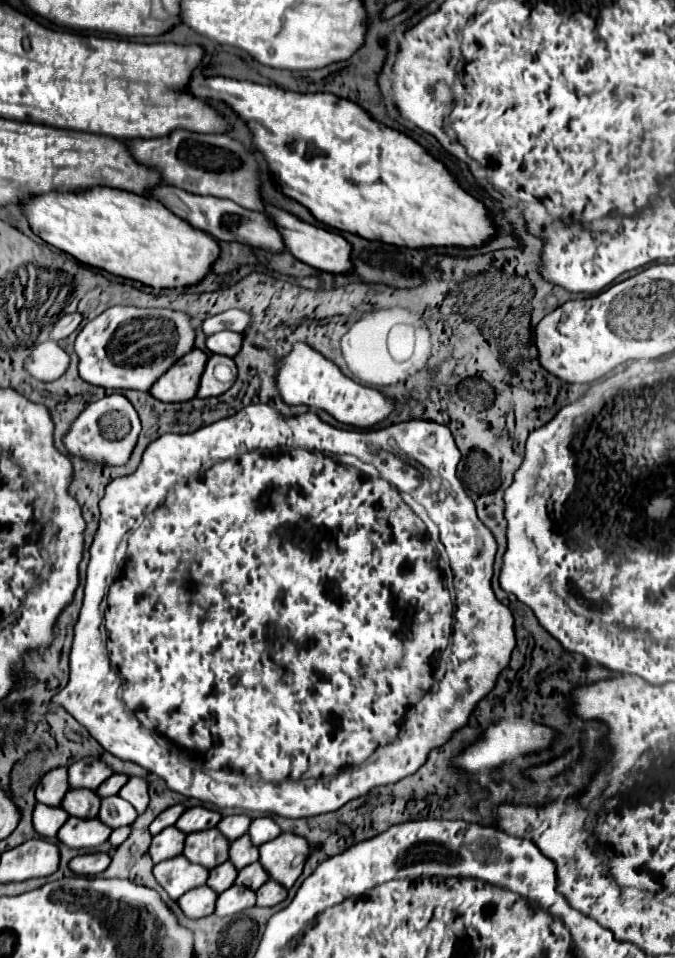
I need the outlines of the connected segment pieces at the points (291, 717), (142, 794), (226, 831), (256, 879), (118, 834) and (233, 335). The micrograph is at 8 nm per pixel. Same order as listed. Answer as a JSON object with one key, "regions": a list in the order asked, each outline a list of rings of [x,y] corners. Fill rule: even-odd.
{"regions":[[[[251,404],[251,406],[243,408],[243,410],[239,410],[235,416],[229,416],[229,418],[225,418],[225,420],[219,420],[219,422],[213,422],[213,424],[209,424],[209,426],[203,426],[203,428],[191,432],[191,434],[163,434],[161,438],[153,440],[153,442],[147,446],[147,450],[143,452],[143,460],[141,460],[137,472],[131,474],[131,476],[113,480],[113,482],[105,488],[105,496],[103,496],[103,500],[99,502],[101,520],[99,520],[99,528],[97,528],[95,540],[93,540],[93,544],[91,544],[91,548],[89,548],[91,560],[89,560],[89,566],[87,566],[85,598],[83,598],[83,606],[81,606],[79,620],[77,620],[77,624],[75,624],[75,640],[73,640],[73,648],[71,648],[71,678],[69,678],[69,684],[67,684],[59,694],[53,696],[53,702],[59,704],[59,706],[63,706],[63,708],[65,708],[79,724],[83,724],[83,726],[89,730],[89,734],[91,734],[107,752],[111,752],[113,756],[117,756],[117,758],[121,758],[121,760],[135,762],[135,764],[143,766],[145,770],[149,770],[149,772],[161,776],[161,778],[167,782],[167,786],[169,786],[171,790],[179,792],[179,794],[183,794],[183,796],[191,796],[191,798],[197,798],[197,800],[201,800],[201,802],[211,802],[211,804],[215,804],[215,806],[219,806],[219,808],[225,808],[225,806],[227,806],[227,808],[241,808],[245,813],[269,812],[269,814],[279,814],[279,816],[285,816],[285,818],[307,818],[307,816],[317,816],[317,814],[327,814],[327,812],[339,810],[343,804],[347,804],[347,802],[353,800],[353,798],[365,796],[365,794],[367,794],[371,788],[375,788],[375,786],[393,784],[393,782],[399,782],[399,780],[405,778],[405,776],[415,774],[415,772],[423,766],[423,762],[427,760],[429,750],[433,750],[433,748],[441,746],[443,742],[447,742],[449,736],[451,736],[457,728],[463,728],[463,726],[467,724],[469,714],[473,712],[473,708],[477,706],[477,702],[495,686],[495,680],[497,680],[499,672],[509,664],[511,652],[513,652],[513,648],[515,648],[513,614],[511,614],[511,610],[509,610],[507,606],[503,606],[503,604],[495,598],[493,588],[491,588],[493,560],[495,560],[495,552],[497,552],[497,542],[495,542],[495,536],[489,534],[489,530],[485,530],[485,524],[477,518],[473,500],[465,494],[463,484],[461,484],[461,482],[457,480],[457,476],[455,476],[455,468],[457,468],[459,460],[461,460],[461,454],[459,454],[459,450],[457,450],[457,444],[455,444],[455,440],[453,440],[453,436],[451,436],[451,432],[449,432],[449,428],[443,426],[443,424],[435,424],[435,422],[429,422],[429,420],[411,420],[411,422],[401,422],[401,424],[387,426],[387,428],[383,428],[383,430],[366,429],[357,430],[356,432],[353,430],[339,430],[339,428],[335,428],[335,426],[331,426],[331,424],[325,424],[325,422],[321,422],[321,420],[317,418],[315,412],[301,414],[299,418],[281,418],[281,416],[279,416],[271,406],[267,406],[267,404]],[[307,440],[311,440],[311,448],[307,448],[307,444],[305,444]],[[446,561],[449,562],[453,576],[455,576],[455,580],[453,580],[455,589],[455,624],[453,624],[453,638],[451,638],[453,600],[451,600],[451,596],[449,596],[449,590],[439,590],[439,582],[441,582],[439,578],[443,578],[443,584],[445,584],[445,576],[443,576],[443,572],[441,572],[441,566]],[[449,638],[451,638],[449,670],[441,670],[441,658],[439,658],[437,654],[447,648]],[[177,642],[183,642],[183,644],[187,644],[189,648],[187,648],[187,650],[177,650]],[[431,654],[433,654],[433,664],[437,664],[437,670],[439,670],[439,684],[435,684],[435,676],[431,678]],[[419,700],[423,702],[423,712],[421,712],[421,716],[417,716],[417,722],[405,722],[405,712],[407,712],[411,706],[415,706]],[[179,754],[191,754],[193,760],[181,762],[181,756],[179,756]],[[209,770],[235,774],[233,780],[239,780],[239,782],[235,782],[235,784],[225,782],[225,780],[223,780],[223,782],[217,782],[217,780],[213,780],[213,778],[209,776]]],[[[129,778],[129,782],[119,790],[119,796],[125,798],[137,810],[137,814],[143,814],[149,804],[145,778]]],[[[239,814],[239,816],[227,816],[227,818],[223,818],[217,824],[217,828],[219,828],[219,832],[225,838],[229,838],[229,842],[233,842],[233,840],[237,840],[239,836],[243,836],[247,832],[249,824],[251,824],[251,818],[245,816],[245,814]]],[[[253,862],[253,864],[245,866],[243,870],[239,870],[239,876],[237,876],[235,884],[237,884],[237,886],[245,886],[245,888],[249,888],[249,890],[257,890],[257,888],[261,888],[267,880],[269,880],[269,876],[267,876],[267,872],[263,870],[263,866],[261,866],[259,862]]],[[[123,826],[123,828],[117,828],[117,830],[113,830],[111,832],[111,836],[109,836],[109,844],[111,844],[111,850],[115,850],[117,846],[121,846],[125,840],[127,840],[127,836],[129,836],[129,826]]],[[[217,332],[207,336],[207,348],[213,354],[223,354],[223,356],[235,356],[241,348],[241,340],[243,336],[237,332]]]]}

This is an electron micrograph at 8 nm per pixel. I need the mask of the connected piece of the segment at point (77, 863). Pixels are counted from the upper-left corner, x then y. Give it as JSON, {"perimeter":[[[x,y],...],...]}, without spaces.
{"perimeter":[[[81,854],[81,856],[75,856],[71,862],[69,862],[69,868],[71,872],[79,874],[79,876],[95,876],[99,872],[103,872],[107,866],[109,866],[111,858],[109,854]]]}

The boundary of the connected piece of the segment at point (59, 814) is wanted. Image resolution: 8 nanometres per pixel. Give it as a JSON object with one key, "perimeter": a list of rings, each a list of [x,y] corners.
{"perimeter":[[[37,804],[33,810],[33,828],[37,834],[41,834],[45,838],[53,838],[53,836],[57,836],[59,826],[63,826],[67,818],[69,818],[69,814],[61,806]]]}

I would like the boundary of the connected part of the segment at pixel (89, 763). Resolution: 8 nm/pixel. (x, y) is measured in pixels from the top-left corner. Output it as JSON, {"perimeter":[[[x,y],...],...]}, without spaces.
{"perimeter":[[[83,758],[69,766],[69,788],[97,790],[113,772],[95,758]]]}

